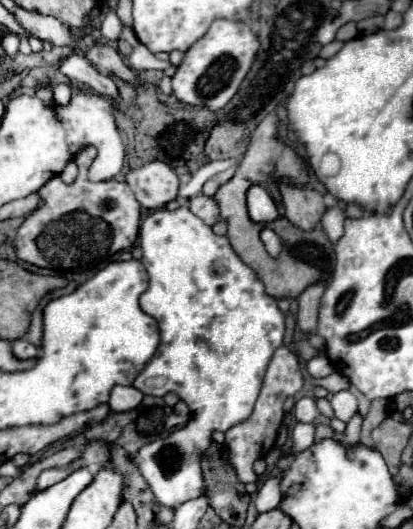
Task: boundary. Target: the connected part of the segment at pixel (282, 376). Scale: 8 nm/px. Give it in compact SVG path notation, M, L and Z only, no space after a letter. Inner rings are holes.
M279 347L267 367L267 373L263 377L263 387L261 387L261 393L259 393L259 399L255 403L251 417L225 433L225 445L229 447L229 461L237 469L237 477L241 483L257 481L257 475L253 471L253 461L263 457L269 449L273 449L277 429L285 415L283 401L287 399L287 395L295 395L301 387L303 387L303 375L301 375L297 355L289 347Z

